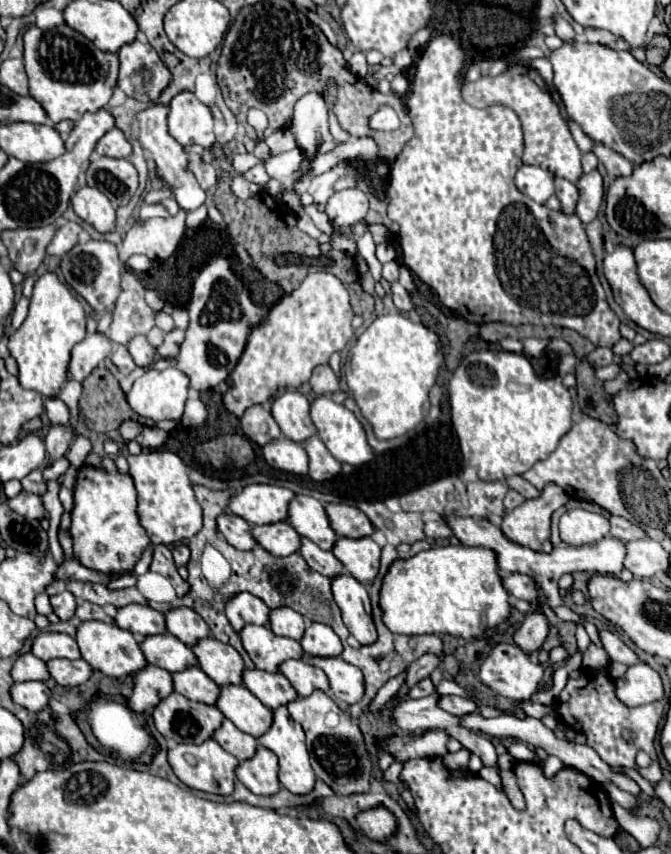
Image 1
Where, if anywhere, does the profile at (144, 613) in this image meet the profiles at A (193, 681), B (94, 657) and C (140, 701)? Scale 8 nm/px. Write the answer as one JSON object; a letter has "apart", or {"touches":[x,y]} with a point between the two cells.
{"A":"apart","B":{"touches":[126,630]},"C":"apart"}

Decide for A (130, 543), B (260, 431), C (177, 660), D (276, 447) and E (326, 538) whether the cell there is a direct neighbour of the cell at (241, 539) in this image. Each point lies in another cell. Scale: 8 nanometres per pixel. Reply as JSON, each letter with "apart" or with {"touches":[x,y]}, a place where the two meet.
{"A":"apart","B":"apart","C":"apart","D":"apart","E":"apart"}

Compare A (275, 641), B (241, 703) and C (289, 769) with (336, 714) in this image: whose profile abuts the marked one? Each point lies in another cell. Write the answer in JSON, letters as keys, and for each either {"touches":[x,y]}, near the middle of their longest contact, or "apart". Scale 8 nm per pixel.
{"A":"apart","B":"apart","C":{"touches":[304,740]}}

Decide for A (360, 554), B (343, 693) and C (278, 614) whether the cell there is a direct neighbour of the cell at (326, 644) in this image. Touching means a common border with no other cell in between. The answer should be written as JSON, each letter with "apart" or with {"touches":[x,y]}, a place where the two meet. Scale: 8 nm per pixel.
{"A":"apart","B":{"touches":[320,656]},"C":{"touches":[303,632]}}

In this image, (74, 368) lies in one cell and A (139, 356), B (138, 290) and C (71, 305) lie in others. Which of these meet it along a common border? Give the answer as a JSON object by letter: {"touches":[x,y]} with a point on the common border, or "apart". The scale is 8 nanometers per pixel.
{"A":"apart","B":{"touches":[109,339]},"C":{"touches":[70,355]}}

